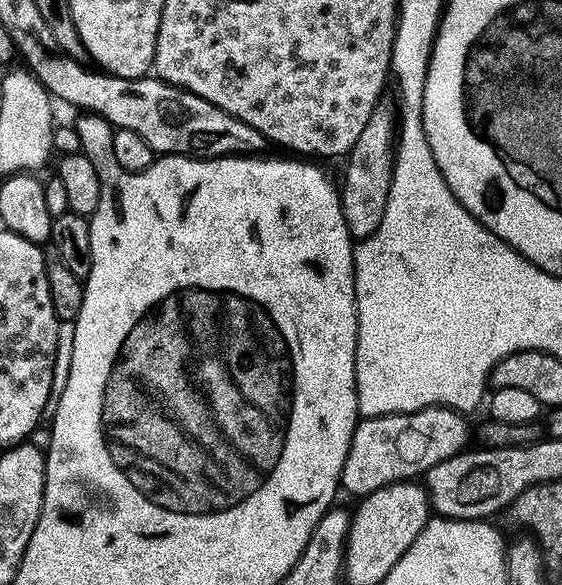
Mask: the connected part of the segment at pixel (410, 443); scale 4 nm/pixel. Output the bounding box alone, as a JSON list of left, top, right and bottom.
[340,407,472,497]

